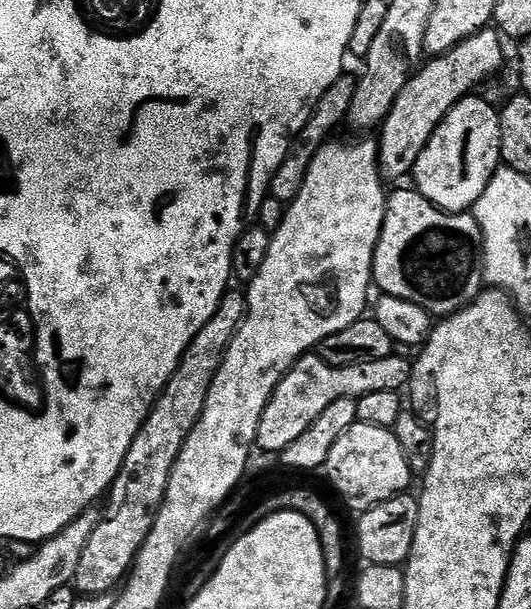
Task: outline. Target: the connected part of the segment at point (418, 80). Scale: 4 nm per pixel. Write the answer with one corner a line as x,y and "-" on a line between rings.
496,28
481,30
473,37
468,37
451,51
439,57
426,60
413,77
399,91
399,99
391,107
387,119
379,127
377,158
381,164
381,175
386,182
392,183
400,177
408,178
413,172
423,147
439,127
439,123
465,97
470,96
488,77
493,77
505,61
505,49
501,46
503,37

